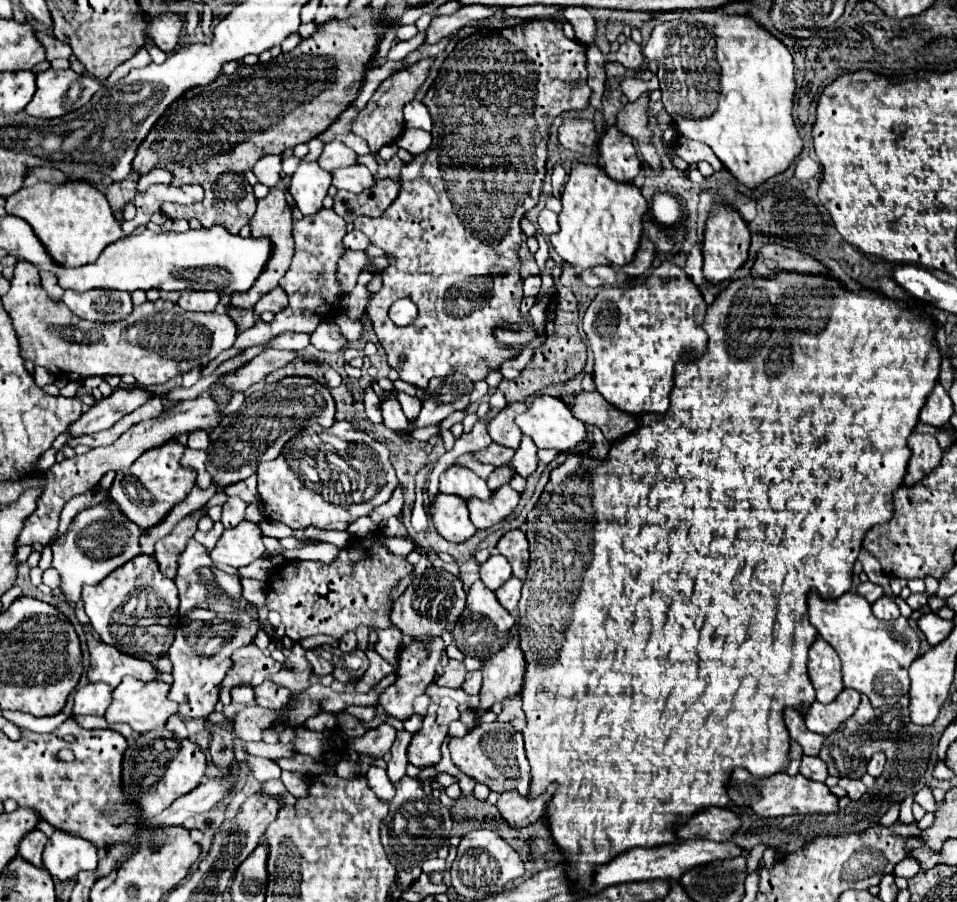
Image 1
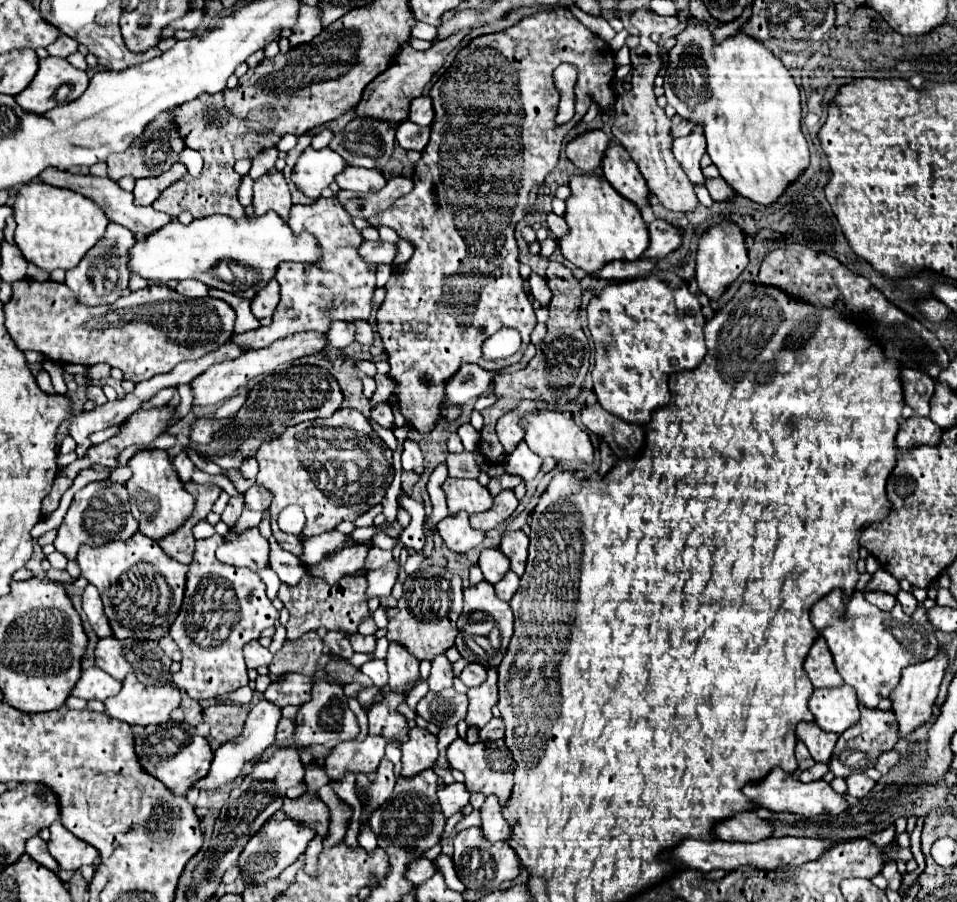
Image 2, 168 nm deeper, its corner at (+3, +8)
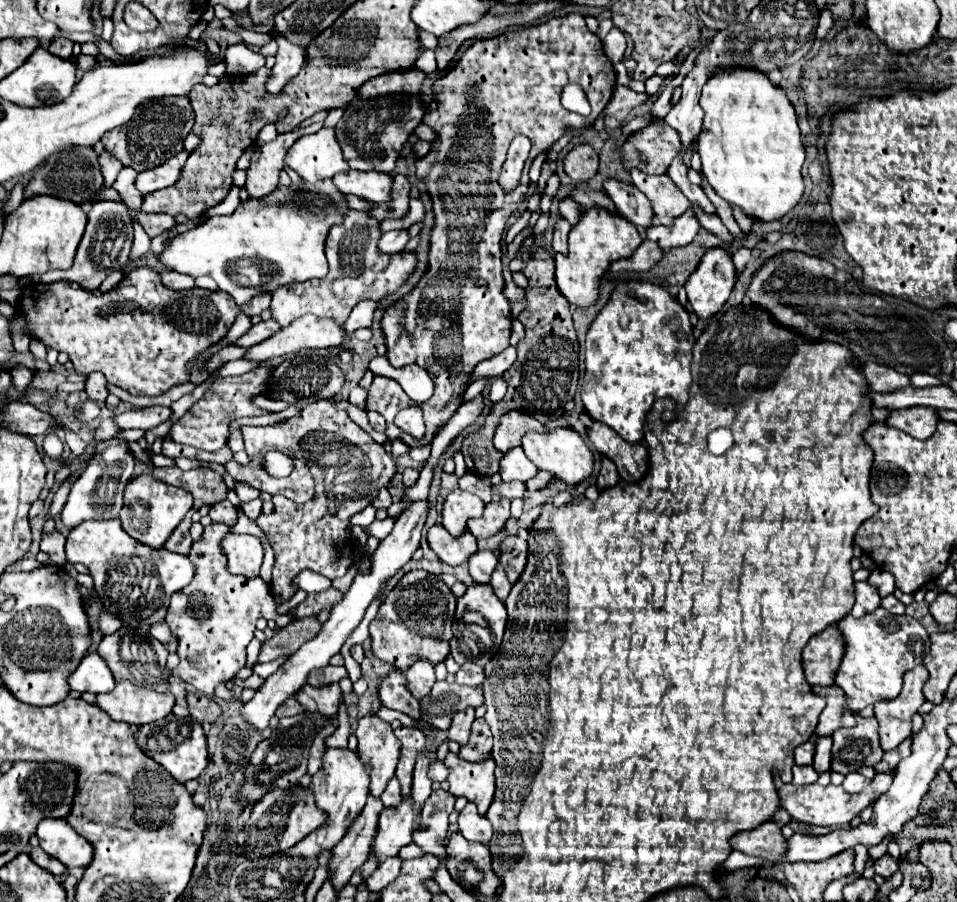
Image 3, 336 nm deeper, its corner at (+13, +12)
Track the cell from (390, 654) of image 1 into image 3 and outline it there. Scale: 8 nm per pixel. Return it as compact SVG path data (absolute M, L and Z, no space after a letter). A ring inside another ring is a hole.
M392 670L392 674L388 674L380 686L380 700L386 708L398 710L406 716L410 716L412 720L420 720L420 704L418 700L408 692L406 688L406 678L402 672Z

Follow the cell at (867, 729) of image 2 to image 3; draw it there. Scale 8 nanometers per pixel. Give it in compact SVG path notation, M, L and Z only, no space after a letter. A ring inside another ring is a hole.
M858 718L854 728L840 728L832 734L832 770L840 774L856 772L860 766L876 766L882 760L878 742L878 720Z

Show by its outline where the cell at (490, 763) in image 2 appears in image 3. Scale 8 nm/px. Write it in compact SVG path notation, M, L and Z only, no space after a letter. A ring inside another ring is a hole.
M448 754L444 760L446 768L450 770L448 774L448 784L450 790L456 798L464 796L470 802L474 802L478 806L480 816L486 814L492 796L494 796L494 760L492 756L488 756L488 760L478 762L478 764L470 764L460 760L456 754Z

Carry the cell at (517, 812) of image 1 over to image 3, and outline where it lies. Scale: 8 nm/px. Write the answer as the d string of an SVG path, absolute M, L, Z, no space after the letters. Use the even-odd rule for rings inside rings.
M468 802L466 808L458 816L458 828L470 842L488 844L492 838L492 826L488 824L488 818L482 818L476 810L476 804Z

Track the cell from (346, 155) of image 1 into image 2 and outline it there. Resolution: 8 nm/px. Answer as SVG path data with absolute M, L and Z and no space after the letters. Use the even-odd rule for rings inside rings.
M354 118L340 134L334 134L328 146L350 166L386 166L394 150L394 132L396 128L388 128L386 122Z

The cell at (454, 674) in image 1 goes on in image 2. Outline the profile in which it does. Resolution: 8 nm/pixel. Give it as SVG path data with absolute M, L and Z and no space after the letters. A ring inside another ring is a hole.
M438 654L432 660L432 672L428 676L428 686L432 692L440 692L444 688L450 688L454 684L454 670L452 670L452 662L446 658L446 654Z

